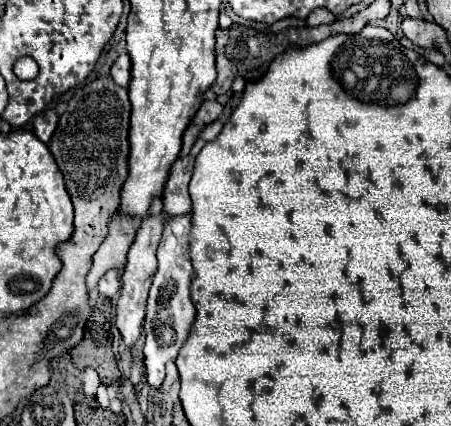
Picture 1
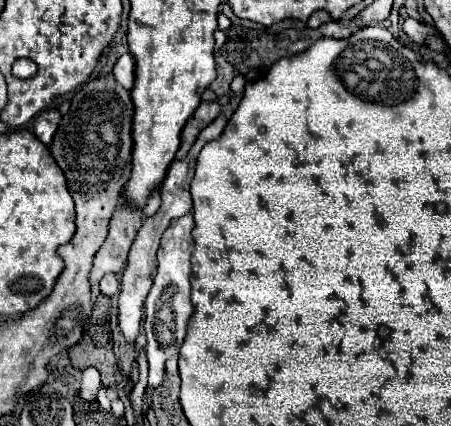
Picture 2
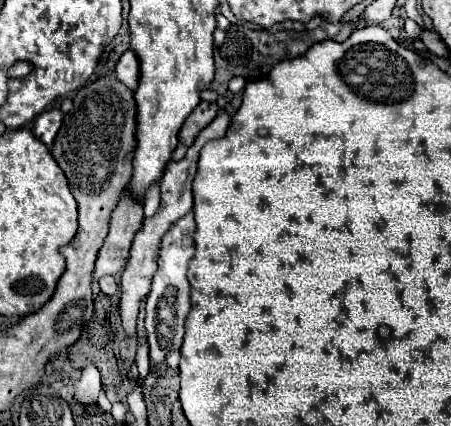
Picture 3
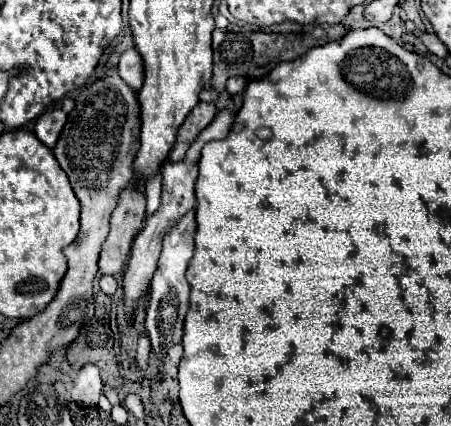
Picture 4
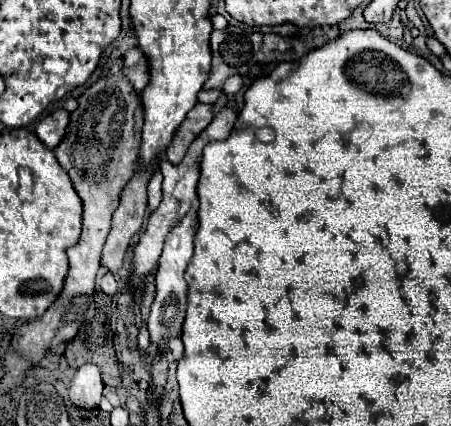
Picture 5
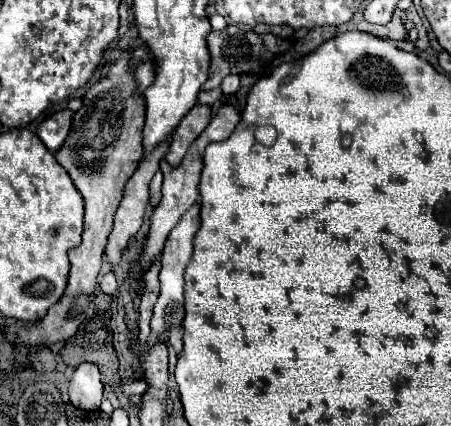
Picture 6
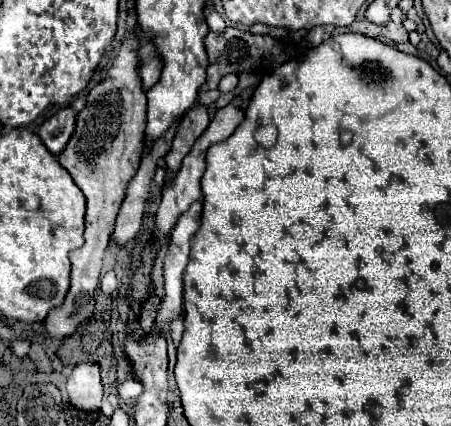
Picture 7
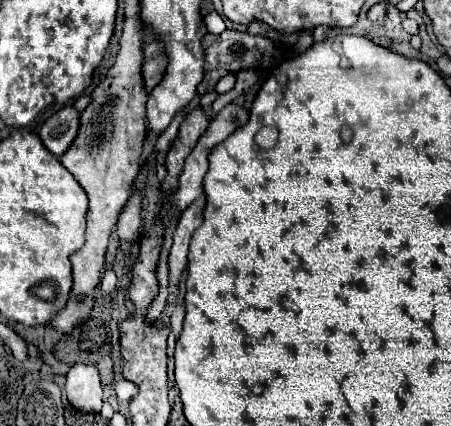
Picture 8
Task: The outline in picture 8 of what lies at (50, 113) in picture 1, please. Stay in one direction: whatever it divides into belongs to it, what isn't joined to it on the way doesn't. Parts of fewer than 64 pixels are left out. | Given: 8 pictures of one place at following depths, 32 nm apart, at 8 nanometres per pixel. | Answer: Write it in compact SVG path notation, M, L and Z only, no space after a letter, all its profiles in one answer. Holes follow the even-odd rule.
M66 106L58 110L54 116L50 116L42 128L40 128L40 138L44 146L54 154L60 156L60 152L66 152L70 142L76 138L78 132L78 118L80 112L74 106Z

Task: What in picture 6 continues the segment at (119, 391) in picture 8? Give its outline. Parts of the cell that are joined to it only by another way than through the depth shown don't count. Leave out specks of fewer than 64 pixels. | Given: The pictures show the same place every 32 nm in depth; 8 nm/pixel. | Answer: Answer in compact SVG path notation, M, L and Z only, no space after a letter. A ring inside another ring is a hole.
M136 380L131 383L123 384L122 390L123 393L128 397L132 397L134 395L140 395L145 392L147 388L146 382L144 380Z

